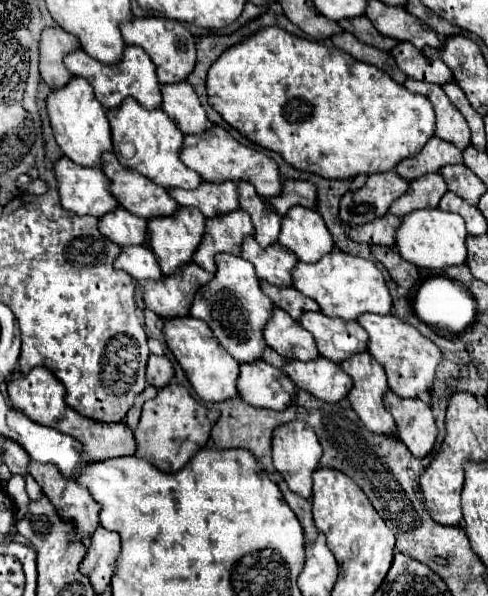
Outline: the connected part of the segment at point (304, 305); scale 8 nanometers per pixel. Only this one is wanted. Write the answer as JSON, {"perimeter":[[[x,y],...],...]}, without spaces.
{"perimeter":[[[260,283],[262,285],[262,291],[272,299],[272,303],[280,309],[284,309],[292,319],[300,321],[300,317],[306,313],[306,311],[320,311],[320,307],[310,299],[310,297],[304,297],[300,291],[288,287],[276,287],[276,285],[268,285],[268,283]]]}

